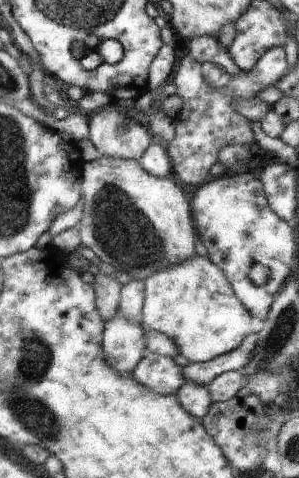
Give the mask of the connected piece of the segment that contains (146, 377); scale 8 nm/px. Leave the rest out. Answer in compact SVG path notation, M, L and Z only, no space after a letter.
M145 349L144 357L133 369L132 376L154 393L176 393L184 382L184 371L172 357L156 355Z

